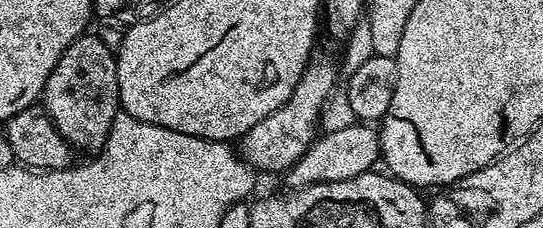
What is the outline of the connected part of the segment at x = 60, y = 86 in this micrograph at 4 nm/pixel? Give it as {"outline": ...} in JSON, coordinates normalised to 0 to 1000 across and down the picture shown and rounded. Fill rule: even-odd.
{"outline":[[[157,149],[138,175],[129,206],[107,254],[107,289],[92,325],[77,408],[77,469],[88,513],[99,535],[107,588],[134,654],[162,675],[182,671],[206,579],[206,539],[214,526],[215,491],[223,487],[221,417],[217,412],[217,325],[214,320],[214,254],[208,215],[199,215],[180,162]]]}

